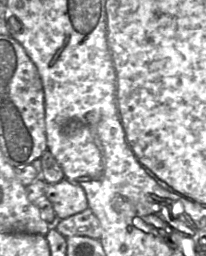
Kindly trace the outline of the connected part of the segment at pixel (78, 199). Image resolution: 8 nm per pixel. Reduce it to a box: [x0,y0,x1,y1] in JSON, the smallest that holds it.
[45,179,88,220]

